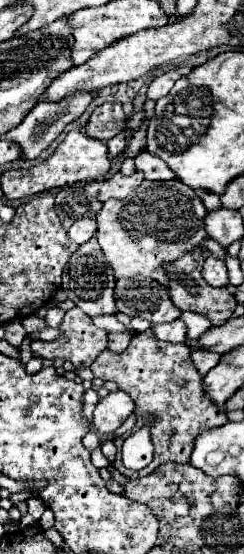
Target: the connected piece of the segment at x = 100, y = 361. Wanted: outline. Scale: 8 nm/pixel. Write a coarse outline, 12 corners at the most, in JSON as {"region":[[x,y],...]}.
{"region":[[151,330],[91,370],[135,400],[135,430],[153,416],[155,456],[143,470],[187,462],[193,440],[227,422],[203,394],[187,344]]}

